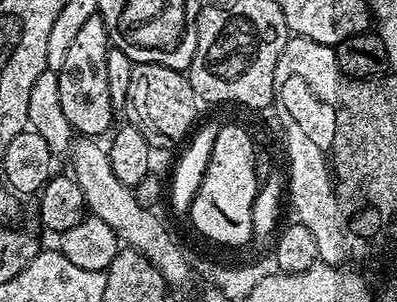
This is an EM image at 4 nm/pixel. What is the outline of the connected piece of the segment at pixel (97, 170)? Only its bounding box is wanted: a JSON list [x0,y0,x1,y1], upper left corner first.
[70,138,193,286]

